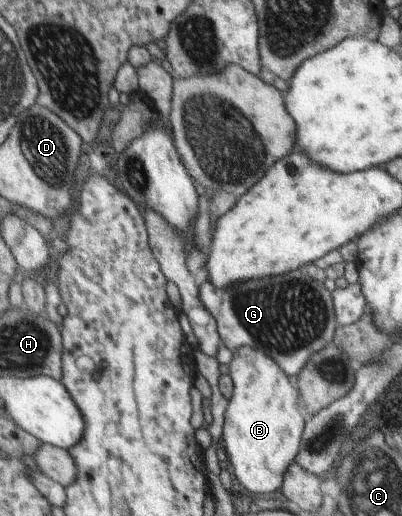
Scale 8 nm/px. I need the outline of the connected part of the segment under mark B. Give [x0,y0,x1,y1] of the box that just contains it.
[219,346,303,495]

